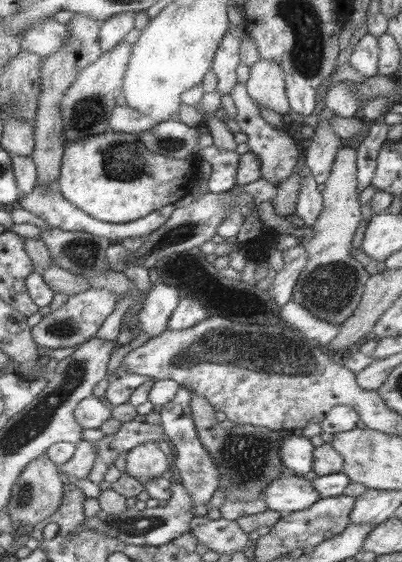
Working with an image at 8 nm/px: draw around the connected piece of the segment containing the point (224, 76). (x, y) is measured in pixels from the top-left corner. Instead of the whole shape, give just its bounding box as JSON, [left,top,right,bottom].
[211,32,241,94]

